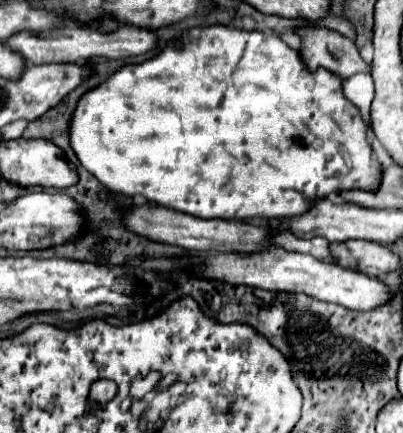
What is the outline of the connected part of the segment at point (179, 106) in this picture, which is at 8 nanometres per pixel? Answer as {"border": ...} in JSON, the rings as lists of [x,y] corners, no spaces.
{"border":[[[222,24],[194,26],[186,32],[180,50],[168,42],[164,50],[142,62],[142,64],[124,64],[114,74],[108,76],[102,84],[82,94],[72,118],[68,120],[70,146],[76,152],[80,164],[96,176],[106,188],[124,196],[142,196],[148,202],[162,204],[166,208],[186,212],[200,218],[224,218],[224,220],[246,220],[246,218],[286,218],[298,216],[312,206],[316,198],[326,198],[332,192],[340,190],[376,190],[380,182],[380,164],[372,160],[372,148],[366,142],[366,124],[360,118],[358,108],[348,102],[342,94],[340,78],[330,74],[324,68],[310,72],[300,60],[298,50],[286,46],[280,36],[264,34],[260,30],[240,30]]]}

